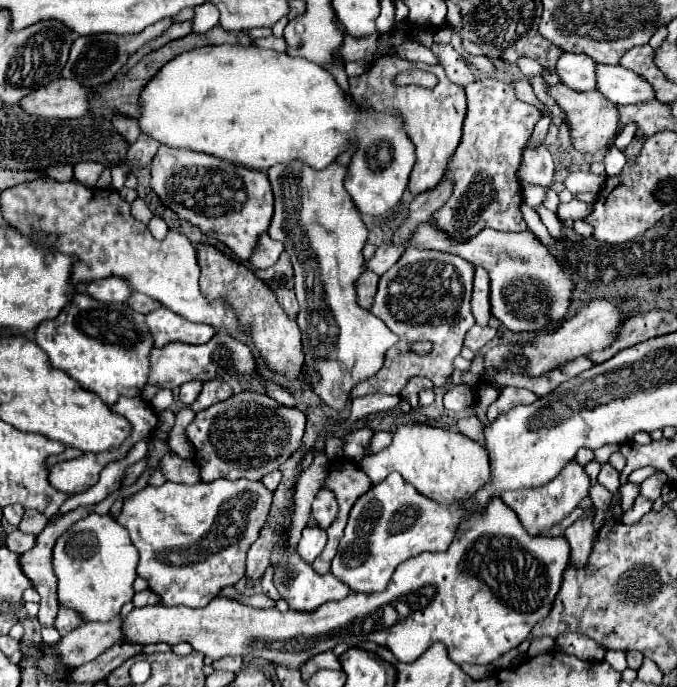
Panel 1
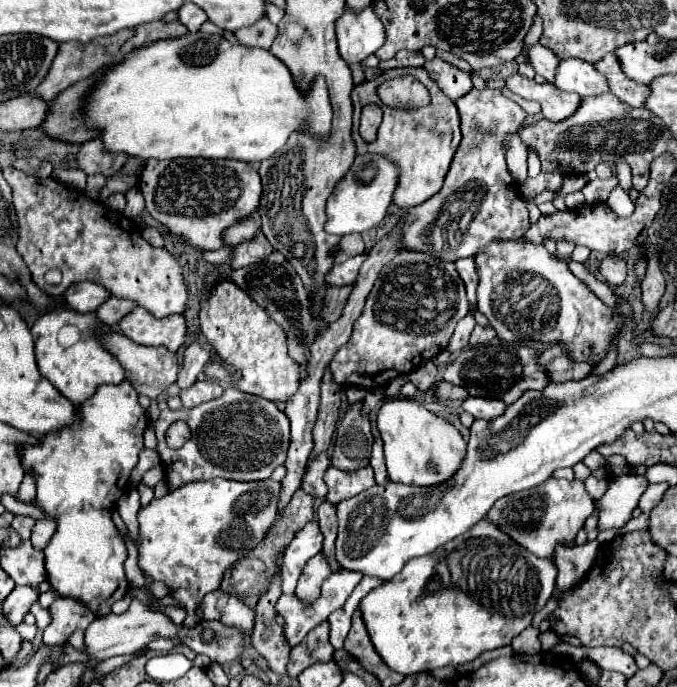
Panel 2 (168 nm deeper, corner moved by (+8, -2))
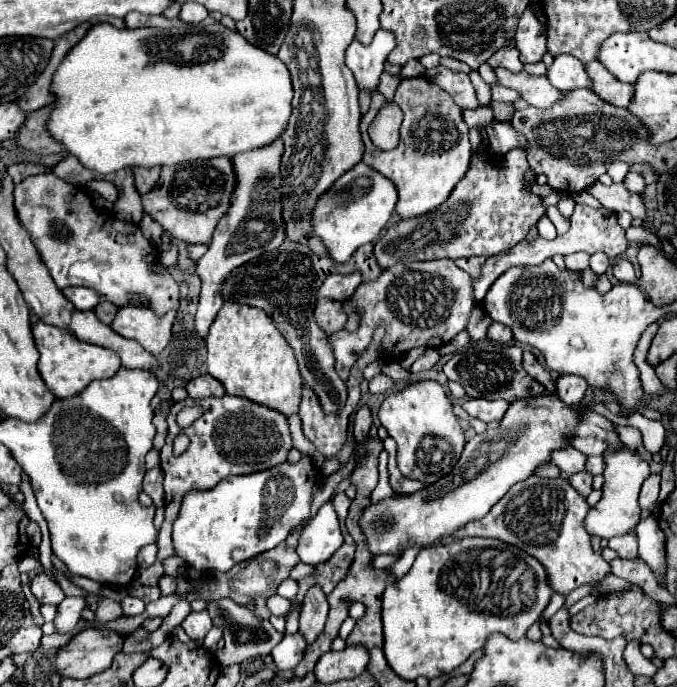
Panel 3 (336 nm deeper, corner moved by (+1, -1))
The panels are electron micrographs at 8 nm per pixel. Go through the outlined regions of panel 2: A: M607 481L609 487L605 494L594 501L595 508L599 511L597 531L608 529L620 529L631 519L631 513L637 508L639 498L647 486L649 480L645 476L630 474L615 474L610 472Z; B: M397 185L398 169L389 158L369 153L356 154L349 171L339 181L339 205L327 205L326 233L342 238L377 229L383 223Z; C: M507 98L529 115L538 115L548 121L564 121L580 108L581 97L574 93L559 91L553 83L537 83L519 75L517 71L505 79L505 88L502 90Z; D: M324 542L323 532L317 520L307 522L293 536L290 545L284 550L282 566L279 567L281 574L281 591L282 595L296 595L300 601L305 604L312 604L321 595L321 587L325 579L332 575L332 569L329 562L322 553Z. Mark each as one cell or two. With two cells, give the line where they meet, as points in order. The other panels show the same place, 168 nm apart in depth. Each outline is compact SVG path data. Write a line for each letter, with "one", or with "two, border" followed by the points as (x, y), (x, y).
A: one
B: one
C: two, border (505, 87), (529, 100), (534, 100), (538, 104), (541, 114)
D: two, border (321, 552), (313, 556), (304, 565), (295, 586), (295, 593)

